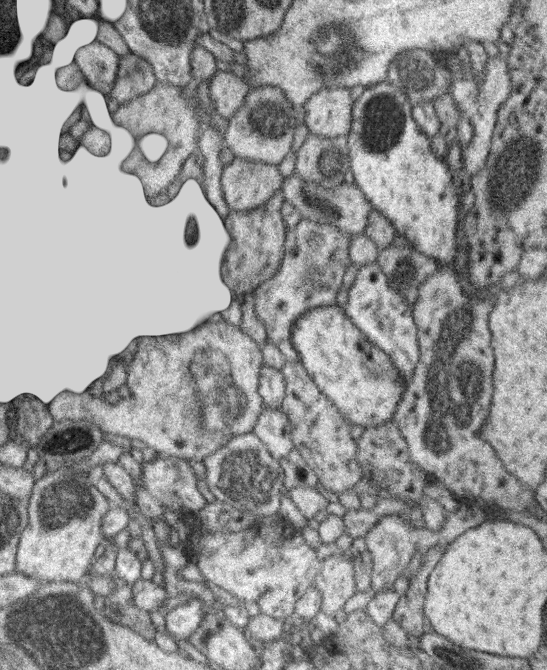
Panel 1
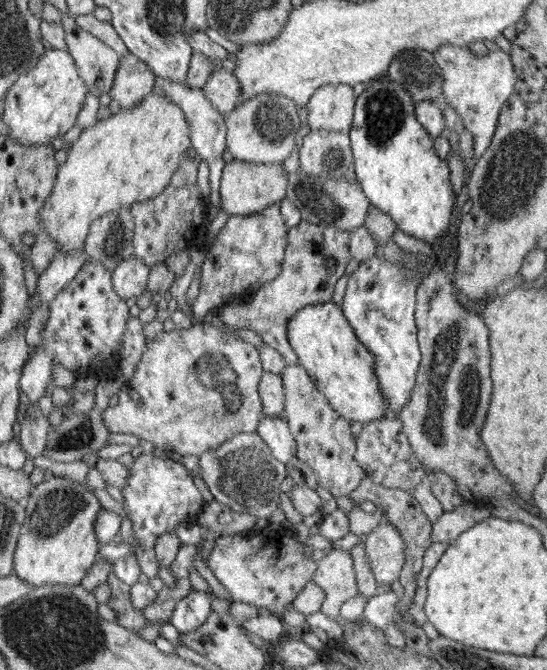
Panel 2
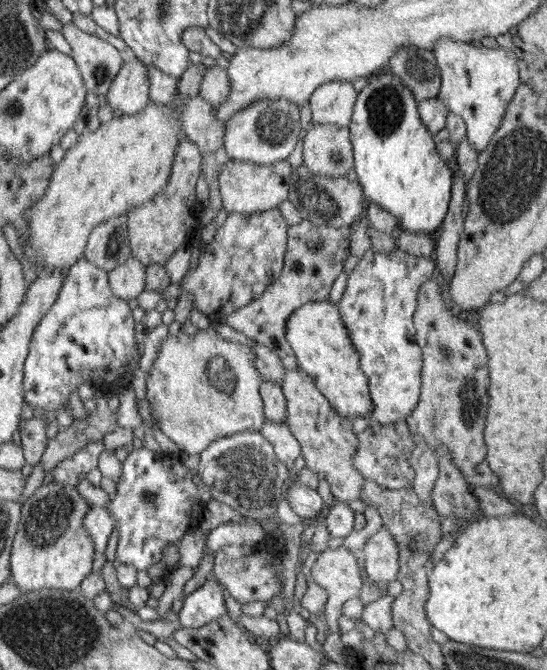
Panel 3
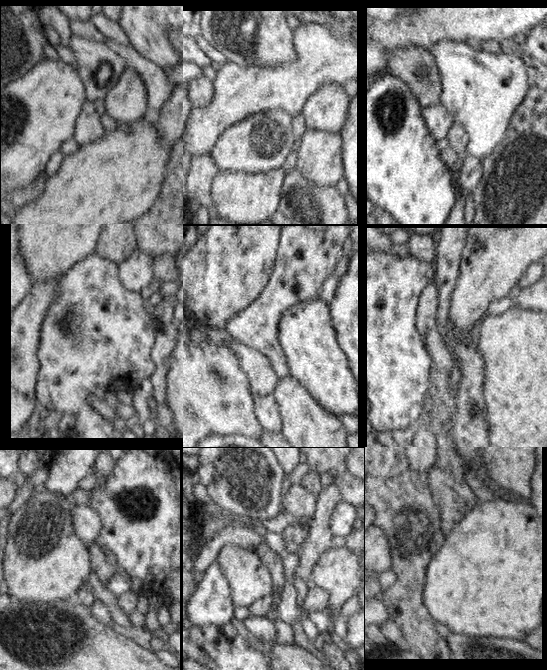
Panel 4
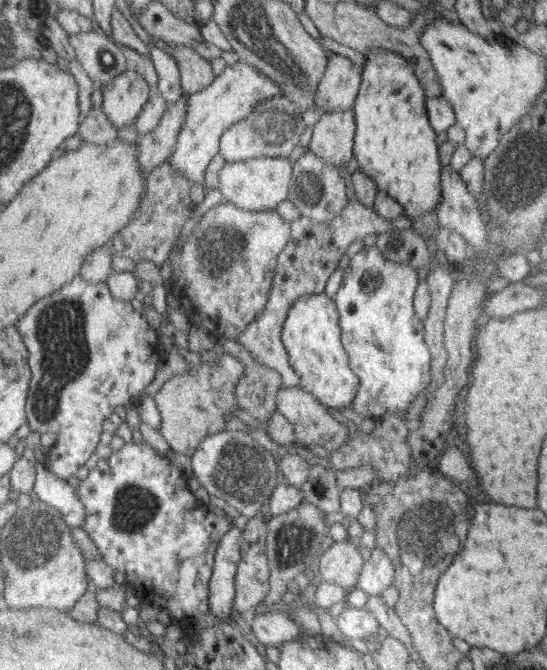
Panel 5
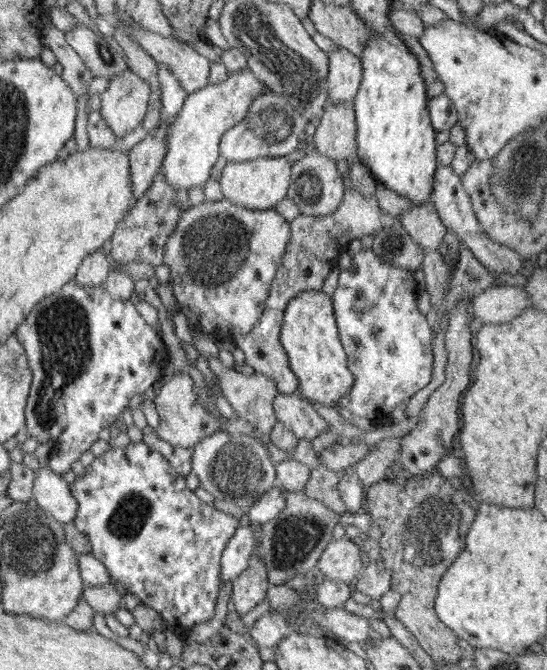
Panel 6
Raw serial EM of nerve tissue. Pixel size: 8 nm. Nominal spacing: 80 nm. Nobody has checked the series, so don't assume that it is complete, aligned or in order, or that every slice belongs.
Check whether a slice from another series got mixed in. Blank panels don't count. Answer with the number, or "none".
none

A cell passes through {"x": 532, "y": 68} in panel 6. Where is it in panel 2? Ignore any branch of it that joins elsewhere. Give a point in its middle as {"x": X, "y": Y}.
{"x": 475, "y": 86}

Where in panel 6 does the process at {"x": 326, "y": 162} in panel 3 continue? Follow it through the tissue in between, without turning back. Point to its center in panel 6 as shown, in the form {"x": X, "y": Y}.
{"x": 334, "y": 137}

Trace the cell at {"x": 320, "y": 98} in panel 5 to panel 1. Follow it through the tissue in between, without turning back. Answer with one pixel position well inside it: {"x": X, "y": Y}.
{"x": 328, "y": 113}

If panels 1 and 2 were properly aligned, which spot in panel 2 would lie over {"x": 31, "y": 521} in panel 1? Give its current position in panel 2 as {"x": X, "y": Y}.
{"x": 31, "y": 521}

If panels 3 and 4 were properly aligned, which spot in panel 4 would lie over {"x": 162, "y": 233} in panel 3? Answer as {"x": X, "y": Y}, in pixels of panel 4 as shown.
{"x": 173, "y": 224}

